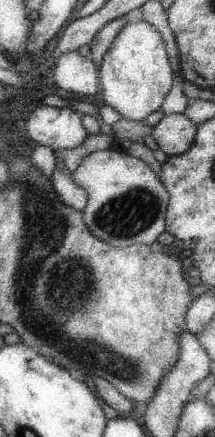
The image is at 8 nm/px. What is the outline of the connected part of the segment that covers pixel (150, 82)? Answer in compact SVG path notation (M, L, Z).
M146 21L129 22L115 37L100 62L103 101L117 110L122 118L144 122L155 111L161 109L163 99L173 85L173 69L169 63L166 41L162 33Z

